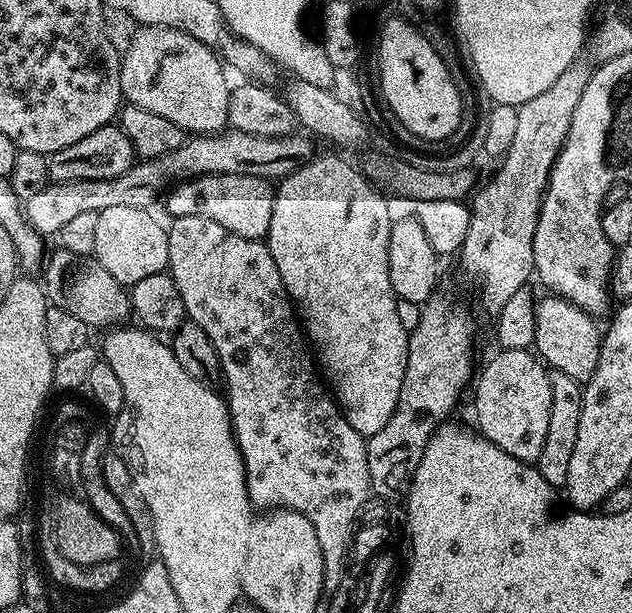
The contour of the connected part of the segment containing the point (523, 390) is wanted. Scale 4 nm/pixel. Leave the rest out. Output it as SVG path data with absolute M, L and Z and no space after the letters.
M500 349L498 353L484 364L473 382L474 425L501 452L528 464L538 463L545 436L549 436L549 412L553 404L548 367L530 349Z

